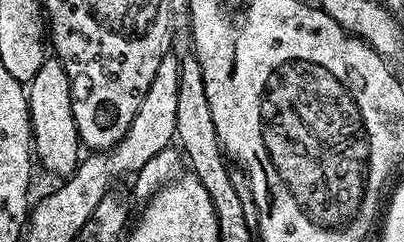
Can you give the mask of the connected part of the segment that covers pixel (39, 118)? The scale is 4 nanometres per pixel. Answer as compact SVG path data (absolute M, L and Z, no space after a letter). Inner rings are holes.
M46 56L45 62L35 71L32 81L28 82L27 92L29 95L29 118L33 128L33 151L36 160L49 173L54 173L58 179L65 179L77 169L79 154L83 146L81 140L77 137L77 128L75 127L75 115L71 111L71 91L69 90L69 80L67 71L63 71L63 63L59 63L56 56Z

